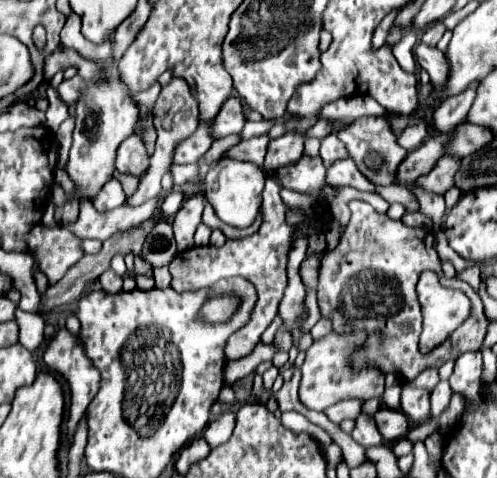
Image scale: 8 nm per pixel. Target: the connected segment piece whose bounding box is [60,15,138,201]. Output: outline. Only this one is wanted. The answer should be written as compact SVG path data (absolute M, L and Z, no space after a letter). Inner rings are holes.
M70 15L66 19L66 25L64 25L60 37L62 37L64 47L72 47L82 57L106 67L106 83L90 85L76 105L78 117L76 117L74 141L72 141L72 149L70 149L70 159L66 163L66 173L70 175L72 183L74 183L74 199L80 201L82 197L86 197L92 201L92 197L104 187L106 181L112 179L112 173L116 171L116 165L114 165L116 149L120 147L120 143L126 137L132 135L134 123L138 119L138 105L130 99L128 87L124 83L120 83L118 73L114 71L116 63L112 59L112 45L106 43L104 49L94 49L94 45L90 45L80 33L78 15Z

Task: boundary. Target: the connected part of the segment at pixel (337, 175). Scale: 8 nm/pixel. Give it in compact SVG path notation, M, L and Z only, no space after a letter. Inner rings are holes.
M342 159L336 161L328 171L326 171L326 185L336 187L356 187L362 191L374 191L374 185L358 171L358 167L354 165L354 161Z

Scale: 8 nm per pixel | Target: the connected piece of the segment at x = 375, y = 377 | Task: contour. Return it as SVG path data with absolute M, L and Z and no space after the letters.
M330 333L312 343L306 351L306 361L302 365L302 381L300 381L300 401L314 411L324 411L326 407L342 401L342 399L372 399L384 395L384 375L372 367L364 367L362 371L350 371L348 355L358 349L366 339L364 333L350 333L338 337L338 333Z

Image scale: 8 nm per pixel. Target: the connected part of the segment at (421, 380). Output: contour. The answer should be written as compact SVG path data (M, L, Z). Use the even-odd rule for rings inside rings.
M424 369L414 381L410 381L408 385L412 387L420 387L420 389L426 389L426 391L432 391L438 383L438 369Z

